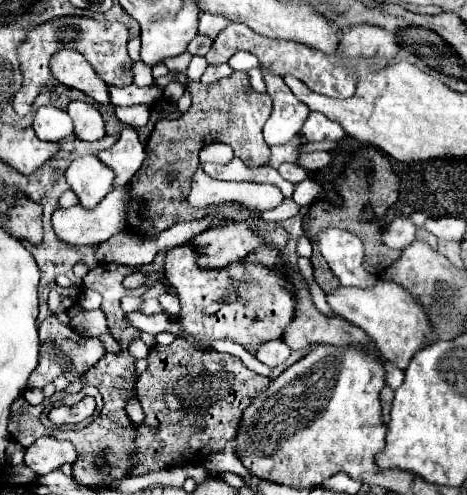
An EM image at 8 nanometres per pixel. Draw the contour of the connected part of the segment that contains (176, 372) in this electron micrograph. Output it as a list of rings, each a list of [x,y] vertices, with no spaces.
[[[175,338],[169,346],[155,344],[147,356],[147,370],[137,378],[135,392],[143,406],[145,420],[135,424],[135,452],[131,454],[133,466],[127,470],[127,478],[143,476],[175,464],[203,464],[207,456],[221,452],[225,444],[235,436],[241,412],[251,404],[253,394],[269,384],[267,376],[251,372],[237,356],[223,354],[217,350],[197,352],[185,338]]]

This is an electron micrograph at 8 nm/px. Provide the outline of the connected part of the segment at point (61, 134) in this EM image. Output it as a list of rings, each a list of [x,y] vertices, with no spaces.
[[[53,106],[39,108],[31,126],[35,130],[35,136],[47,142],[61,142],[73,136],[71,116],[65,110],[59,110]]]

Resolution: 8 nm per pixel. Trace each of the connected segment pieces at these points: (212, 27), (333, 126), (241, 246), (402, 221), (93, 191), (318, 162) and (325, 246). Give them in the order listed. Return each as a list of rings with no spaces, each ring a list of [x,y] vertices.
[[[201,14],[199,16],[199,34],[215,38],[227,24],[229,24],[229,20],[225,20],[225,18],[219,18],[213,14]]]
[[[311,112],[303,124],[303,136],[307,142],[321,142],[321,140],[341,140],[345,136],[341,124],[329,120],[319,112]]]
[[[245,222],[209,228],[191,240],[201,252],[201,268],[221,268],[233,260],[245,258],[255,248],[263,246],[263,238]]]
[[[411,216],[395,218],[385,228],[385,234],[383,234],[383,242],[395,250],[403,250],[405,244],[409,244],[413,238],[415,238],[415,224],[413,224]]]
[[[81,156],[65,168],[67,184],[83,208],[95,208],[113,190],[113,172],[99,162],[95,156]]]
[[[305,152],[305,154],[299,154],[299,164],[307,170],[319,170],[319,168],[325,168],[329,166],[331,162],[331,154],[329,152]]]
[[[325,228],[319,232],[319,246],[341,286],[371,288],[377,284],[377,276],[363,268],[363,242],[359,236],[339,228]]]

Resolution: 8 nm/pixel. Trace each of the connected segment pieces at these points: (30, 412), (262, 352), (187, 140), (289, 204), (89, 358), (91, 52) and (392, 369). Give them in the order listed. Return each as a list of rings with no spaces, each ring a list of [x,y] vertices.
[[[17,398],[17,402],[13,402],[11,418],[9,418],[9,432],[13,440],[23,444],[25,448],[31,446],[41,436],[53,436],[53,432],[45,428],[39,420],[45,404],[47,400],[39,406],[33,406],[33,404],[27,404],[25,398]]]
[[[275,340],[275,342],[269,342],[269,344],[263,344],[259,350],[257,350],[257,360],[267,364],[269,368],[275,368],[277,364],[283,364],[287,358],[291,356],[291,348],[283,342],[283,340]]]
[[[233,72],[231,76],[227,78],[221,78],[219,82],[215,84],[201,84],[201,82],[187,82],[185,84],[187,92],[191,94],[191,108],[187,110],[187,114],[183,114],[179,120],[159,120],[147,146],[145,146],[145,152],[147,152],[147,158],[143,162],[143,168],[133,176],[133,180],[129,182],[129,190],[131,190],[131,198],[137,202],[135,206],[135,214],[133,210],[129,210],[129,228],[135,230],[135,232],[141,232],[145,236],[155,236],[167,228],[171,228],[173,224],[177,222],[187,222],[187,220],[201,220],[205,218],[211,210],[211,208],[205,208],[205,210],[199,210],[199,208],[193,208],[189,204],[185,204],[185,192],[189,192],[189,176],[193,176],[193,172],[197,170],[199,166],[199,148],[197,148],[197,138],[205,138],[205,136],[215,136],[219,142],[223,144],[229,144],[235,152],[237,158],[241,158],[247,166],[261,166],[269,160],[269,146],[267,142],[263,140],[263,124],[267,122],[269,114],[271,114],[271,98],[267,94],[261,94],[257,90],[251,88],[251,82],[249,82],[249,74],[247,72]]]
[[[285,198],[277,208],[267,210],[267,212],[263,212],[259,216],[261,216],[263,222],[279,222],[279,220],[287,220],[287,218],[295,216],[297,212],[299,212],[299,206],[291,198]]]
[[[51,314],[47,320],[41,322],[41,326],[39,326],[39,342],[41,342],[41,348],[39,348],[39,364],[33,370],[31,378],[29,378],[29,386],[33,386],[33,388],[45,388],[57,376],[65,376],[71,382],[83,380],[83,392],[89,394],[89,396],[93,396],[97,400],[97,412],[95,414],[99,414],[101,394],[91,384],[85,384],[85,374],[87,374],[89,368],[93,368],[101,360],[101,356],[105,356],[107,350],[105,350],[103,342],[99,338],[83,336],[83,334],[75,332],[73,328],[61,324],[55,314]]]
[[[63,16],[63,18],[55,18],[49,22],[43,22],[35,28],[29,30],[27,38],[19,44],[17,48],[17,56],[21,62],[21,74],[23,74],[23,84],[19,88],[19,92],[13,98],[13,108],[19,116],[27,116],[31,112],[31,106],[35,102],[35,98],[47,90],[47,82],[55,82],[57,78],[53,78],[51,70],[49,70],[49,62],[51,58],[63,50],[63,48],[73,48],[81,54],[85,54],[85,58],[93,64],[93,68],[97,70],[97,74],[109,84],[109,86],[127,86],[133,82],[131,76],[131,58],[127,54],[127,42],[129,42],[129,30],[125,28],[125,24],[121,22],[101,22],[95,18],[85,18],[85,16]]]
[[[385,360],[385,370],[387,370],[387,382],[393,390],[397,390],[403,382],[403,370],[397,368],[391,360]]]

